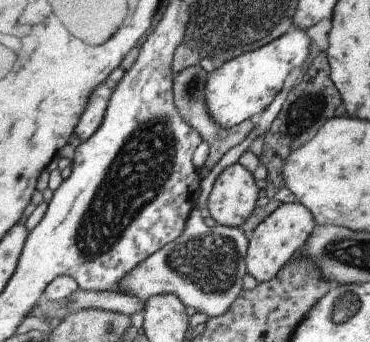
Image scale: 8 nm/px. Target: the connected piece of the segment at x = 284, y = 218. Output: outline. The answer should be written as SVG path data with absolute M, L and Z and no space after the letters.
M299 202L281 203L251 234L251 245L247 257L249 274L258 282L270 281L272 277L276 277L284 264L292 260L307 243L315 227L314 214L307 206Z

